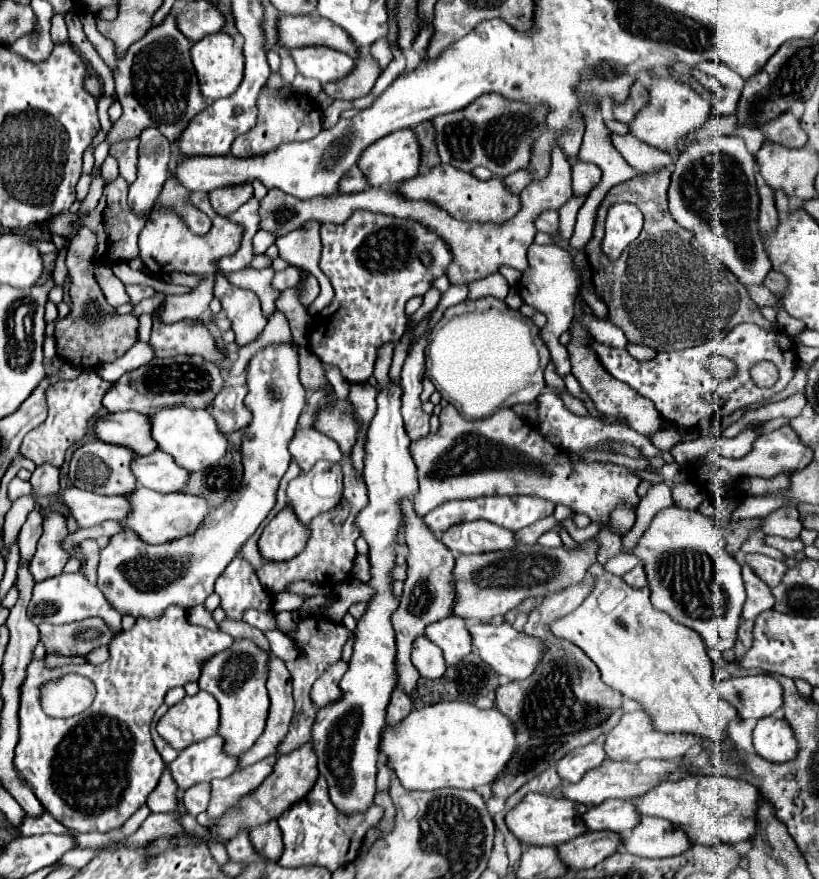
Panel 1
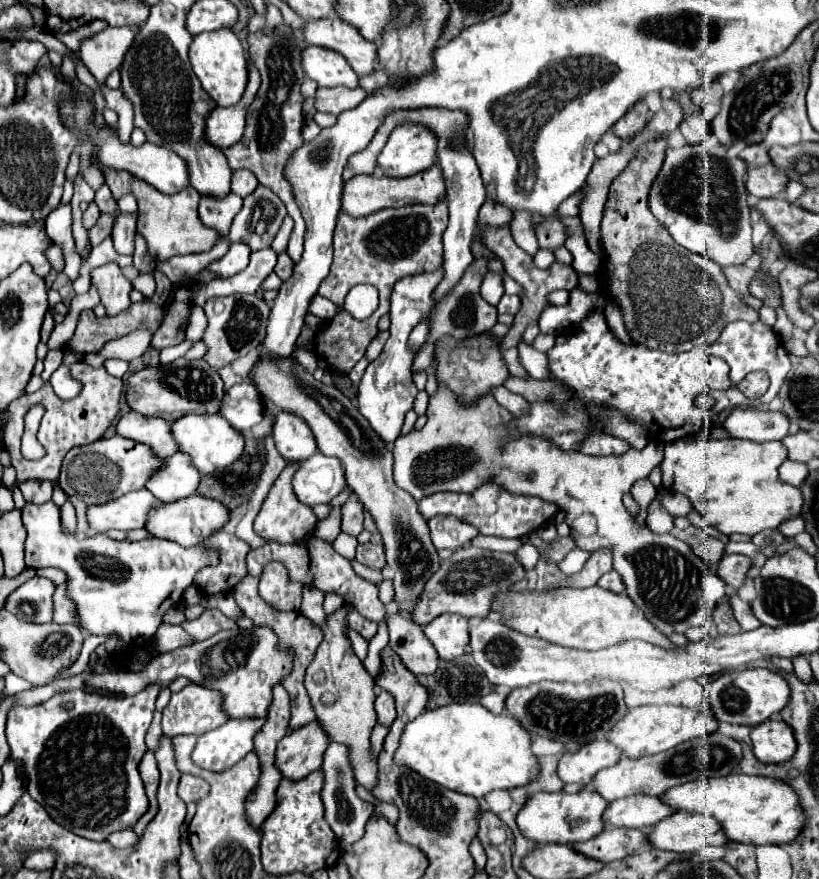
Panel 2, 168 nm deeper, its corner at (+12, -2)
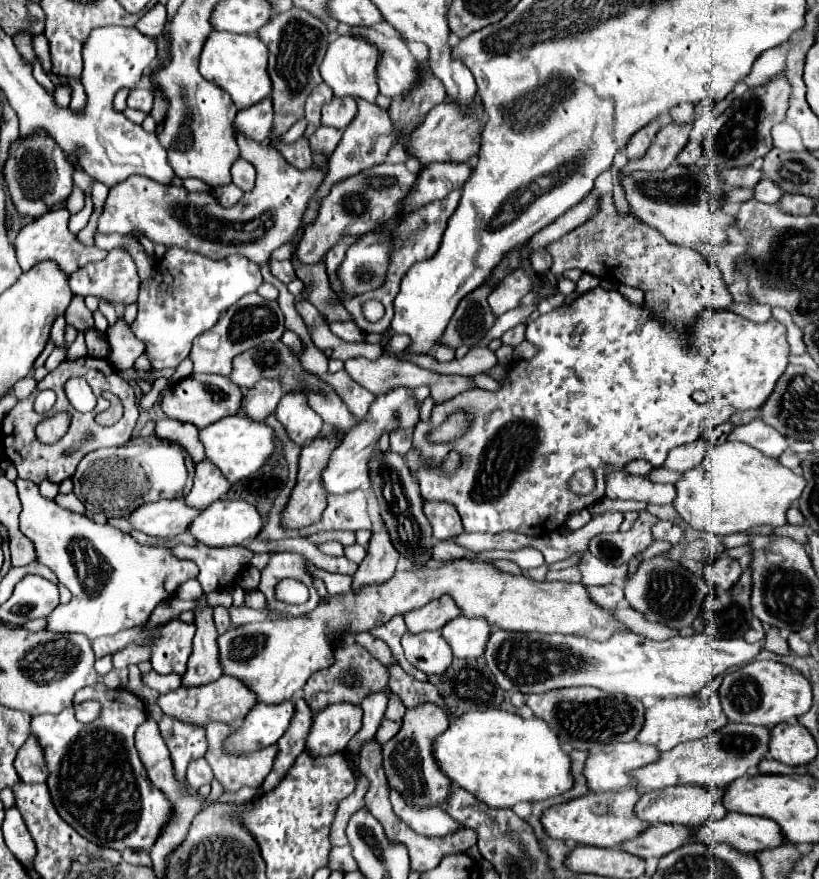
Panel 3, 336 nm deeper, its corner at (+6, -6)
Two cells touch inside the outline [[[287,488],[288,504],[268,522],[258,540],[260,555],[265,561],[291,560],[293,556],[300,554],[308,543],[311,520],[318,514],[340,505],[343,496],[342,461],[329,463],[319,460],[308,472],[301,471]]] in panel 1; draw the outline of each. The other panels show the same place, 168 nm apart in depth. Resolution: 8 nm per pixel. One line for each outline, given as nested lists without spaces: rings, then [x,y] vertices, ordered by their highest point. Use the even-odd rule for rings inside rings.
[[[319,460],[319,463],[315,463],[308,472],[301,471],[291,480],[287,488],[287,502],[292,505],[297,519],[300,519],[300,523],[309,525],[318,514],[340,505],[343,496],[342,461],[329,463],[326,460]]]
[[[288,503],[262,531],[258,540],[260,555],[265,561],[291,560],[304,551],[309,533],[309,525],[300,523]]]

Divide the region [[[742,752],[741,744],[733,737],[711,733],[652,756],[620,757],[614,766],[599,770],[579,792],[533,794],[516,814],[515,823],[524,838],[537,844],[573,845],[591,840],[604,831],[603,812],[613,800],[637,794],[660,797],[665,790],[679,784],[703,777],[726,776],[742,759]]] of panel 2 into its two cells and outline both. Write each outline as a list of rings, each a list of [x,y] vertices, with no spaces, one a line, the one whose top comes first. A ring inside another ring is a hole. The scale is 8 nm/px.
[[[711,733],[695,740],[687,740],[670,750],[642,758],[620,757],[614,766],[599,770],[584,788],[605,797],[609,803],[618,798],[645,794],[660,797],[665,790],[703,777],[720,777],[732,773],[742,759],[743,748],[733,737]]]
[[[589,788],[566,794],[562,791],[540,792],[528,798],[516,814],[515,823],[524,838],[533,843],[573,845],[591,840],[604,831],[603,812],[608,804],[605,797],[601,797]]]

